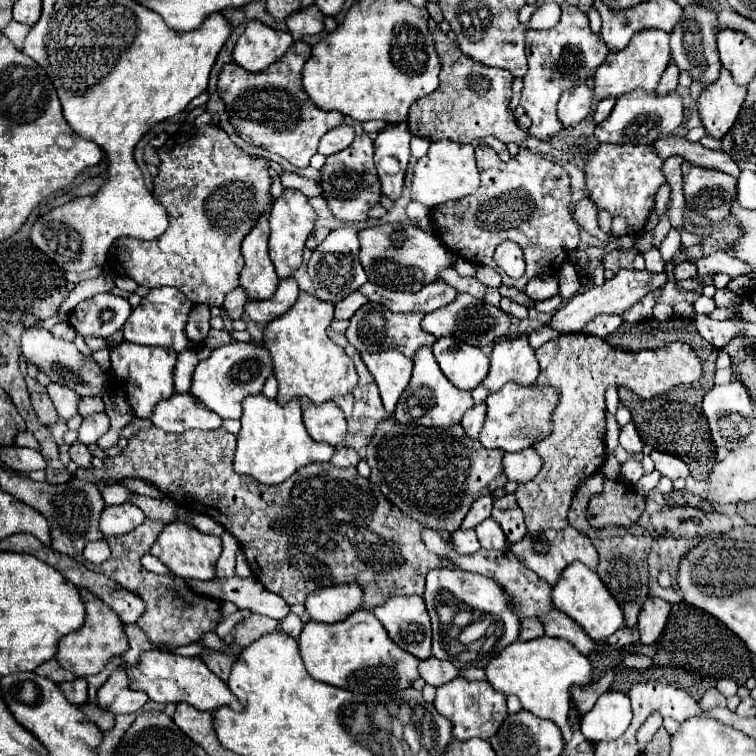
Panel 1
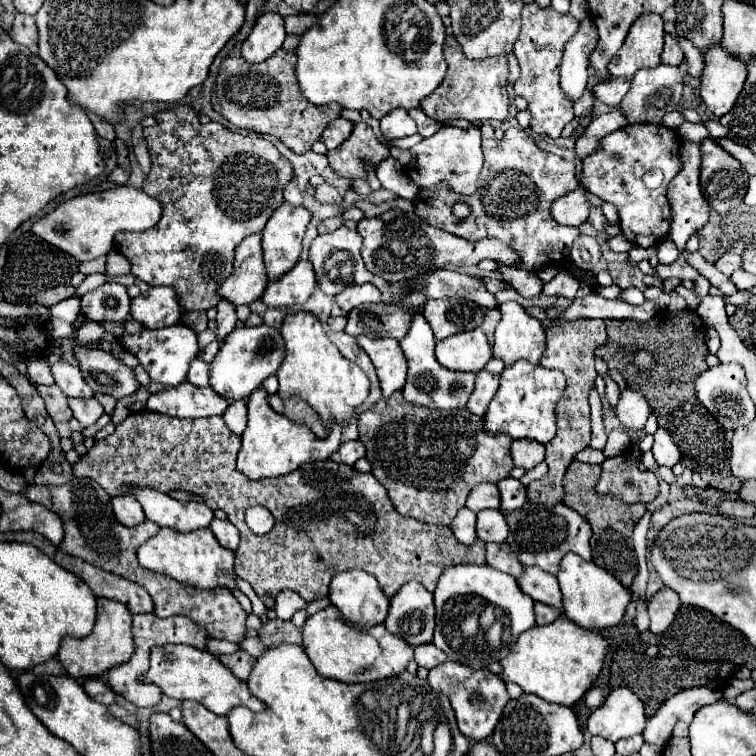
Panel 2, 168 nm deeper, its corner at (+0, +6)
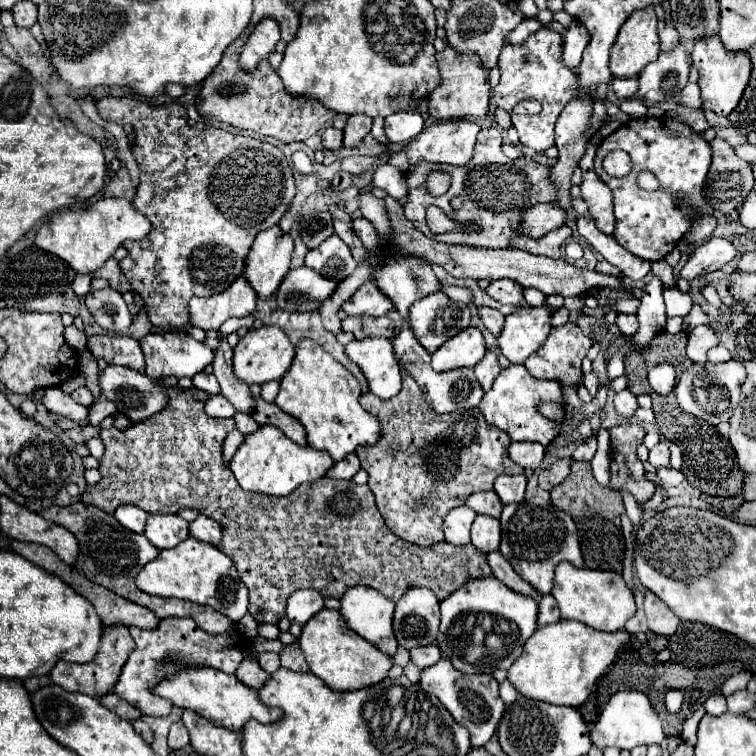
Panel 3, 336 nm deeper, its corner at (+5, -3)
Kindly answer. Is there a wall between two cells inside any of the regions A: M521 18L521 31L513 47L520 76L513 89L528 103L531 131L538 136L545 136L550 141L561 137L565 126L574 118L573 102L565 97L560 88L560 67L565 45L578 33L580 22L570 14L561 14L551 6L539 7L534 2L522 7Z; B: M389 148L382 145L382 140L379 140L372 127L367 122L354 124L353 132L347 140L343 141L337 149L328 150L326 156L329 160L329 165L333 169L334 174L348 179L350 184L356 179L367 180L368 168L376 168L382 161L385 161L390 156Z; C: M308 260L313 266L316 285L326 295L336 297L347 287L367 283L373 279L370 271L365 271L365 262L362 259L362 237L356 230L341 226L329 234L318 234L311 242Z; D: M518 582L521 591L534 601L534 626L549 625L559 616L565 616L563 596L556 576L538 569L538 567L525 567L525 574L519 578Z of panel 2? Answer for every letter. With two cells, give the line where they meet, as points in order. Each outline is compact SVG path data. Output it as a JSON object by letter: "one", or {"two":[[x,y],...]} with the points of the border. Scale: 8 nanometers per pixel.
{"A":"one","B":"one","C":"one","D":{"two":[[534,602],[542,602],[553,607],[560,615]]}}

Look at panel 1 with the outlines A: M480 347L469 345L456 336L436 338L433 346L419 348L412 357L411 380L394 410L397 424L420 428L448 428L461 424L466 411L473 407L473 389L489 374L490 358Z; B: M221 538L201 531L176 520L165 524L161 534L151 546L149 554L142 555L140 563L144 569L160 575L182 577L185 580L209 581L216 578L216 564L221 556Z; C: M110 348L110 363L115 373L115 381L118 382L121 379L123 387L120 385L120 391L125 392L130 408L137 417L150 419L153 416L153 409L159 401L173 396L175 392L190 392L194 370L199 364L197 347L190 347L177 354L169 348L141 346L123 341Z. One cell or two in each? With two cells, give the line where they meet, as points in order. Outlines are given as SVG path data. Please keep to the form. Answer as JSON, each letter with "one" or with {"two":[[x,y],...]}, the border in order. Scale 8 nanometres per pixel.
{"A":{"two":[[432,346],[431,350],[440,370],[456,386],[470,392]]},"B":{"two":[[149,554],[155,556],[172,573]]},"C":{"two":[[178,354],[173,366],[173,387],[176,391]]}}

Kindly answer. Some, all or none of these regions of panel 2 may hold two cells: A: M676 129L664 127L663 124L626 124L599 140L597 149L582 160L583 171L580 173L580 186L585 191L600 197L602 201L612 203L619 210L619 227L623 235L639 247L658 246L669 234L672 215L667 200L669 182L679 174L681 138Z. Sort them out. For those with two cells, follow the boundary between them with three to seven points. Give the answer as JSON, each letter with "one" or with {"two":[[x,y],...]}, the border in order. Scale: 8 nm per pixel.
{"A":"one"}

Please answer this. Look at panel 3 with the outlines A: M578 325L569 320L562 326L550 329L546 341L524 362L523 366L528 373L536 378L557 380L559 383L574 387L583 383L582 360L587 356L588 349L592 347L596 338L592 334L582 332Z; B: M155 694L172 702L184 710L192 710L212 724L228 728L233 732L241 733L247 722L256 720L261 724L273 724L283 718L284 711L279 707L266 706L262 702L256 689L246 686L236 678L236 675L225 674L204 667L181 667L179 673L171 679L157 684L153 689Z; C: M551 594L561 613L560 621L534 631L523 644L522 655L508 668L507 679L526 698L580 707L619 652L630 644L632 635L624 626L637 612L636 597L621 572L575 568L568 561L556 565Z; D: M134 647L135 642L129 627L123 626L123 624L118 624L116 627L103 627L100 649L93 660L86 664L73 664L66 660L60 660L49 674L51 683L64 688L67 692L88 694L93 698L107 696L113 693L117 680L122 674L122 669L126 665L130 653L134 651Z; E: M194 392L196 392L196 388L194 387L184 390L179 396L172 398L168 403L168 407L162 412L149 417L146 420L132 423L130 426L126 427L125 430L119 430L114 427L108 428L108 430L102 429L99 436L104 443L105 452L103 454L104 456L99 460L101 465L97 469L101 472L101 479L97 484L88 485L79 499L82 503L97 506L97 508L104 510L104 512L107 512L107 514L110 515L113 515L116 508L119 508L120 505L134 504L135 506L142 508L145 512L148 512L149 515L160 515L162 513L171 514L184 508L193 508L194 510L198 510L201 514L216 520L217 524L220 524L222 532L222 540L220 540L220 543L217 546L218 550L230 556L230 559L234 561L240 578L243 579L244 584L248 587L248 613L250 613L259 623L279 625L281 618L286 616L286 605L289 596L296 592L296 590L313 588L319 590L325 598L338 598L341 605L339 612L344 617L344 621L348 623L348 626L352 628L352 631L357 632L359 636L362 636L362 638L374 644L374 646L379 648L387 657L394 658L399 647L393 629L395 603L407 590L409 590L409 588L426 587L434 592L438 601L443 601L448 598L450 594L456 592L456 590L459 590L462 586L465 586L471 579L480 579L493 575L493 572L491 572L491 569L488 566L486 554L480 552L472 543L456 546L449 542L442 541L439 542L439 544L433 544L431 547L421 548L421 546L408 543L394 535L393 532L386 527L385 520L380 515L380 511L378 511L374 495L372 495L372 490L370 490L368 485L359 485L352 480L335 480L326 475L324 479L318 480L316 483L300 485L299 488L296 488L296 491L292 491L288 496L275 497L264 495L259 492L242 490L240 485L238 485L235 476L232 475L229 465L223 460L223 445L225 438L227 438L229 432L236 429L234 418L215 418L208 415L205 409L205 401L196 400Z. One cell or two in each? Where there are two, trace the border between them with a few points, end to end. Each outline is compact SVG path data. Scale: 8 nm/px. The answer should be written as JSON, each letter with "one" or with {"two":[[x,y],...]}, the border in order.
{"A":"one","B":"one","C":{"two":[[561,619],[574,619],[585,625],[606,631],[623,629]]},"D":"one","E":{"two":[[340,599],[352,586],[363,585],[376,589],[394,603]]}}

